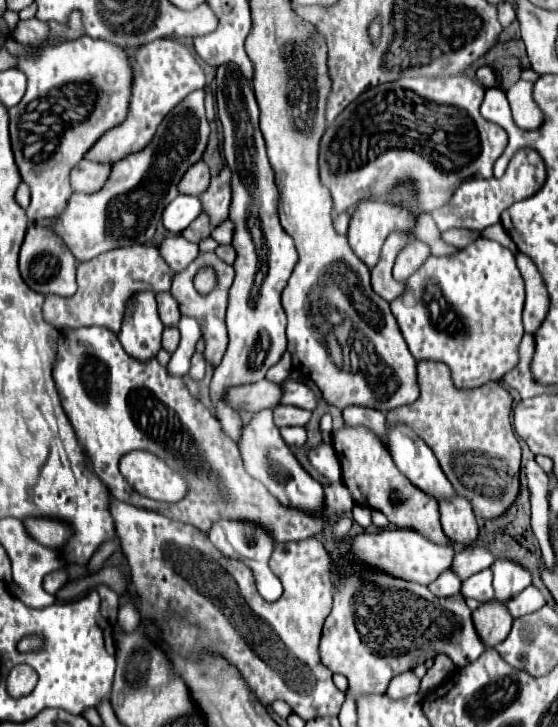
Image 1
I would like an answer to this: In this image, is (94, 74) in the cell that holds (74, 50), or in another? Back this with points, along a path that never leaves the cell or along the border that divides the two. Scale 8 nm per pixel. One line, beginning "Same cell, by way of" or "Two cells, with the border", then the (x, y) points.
Same cell, by way of (94, 55)

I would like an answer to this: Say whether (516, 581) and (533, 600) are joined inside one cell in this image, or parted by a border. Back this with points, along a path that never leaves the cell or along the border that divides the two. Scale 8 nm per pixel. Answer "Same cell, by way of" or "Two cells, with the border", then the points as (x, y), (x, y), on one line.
Two cells, with the border (506, 604), (515, 595), (524, 591), (529, 585), (532, 585)

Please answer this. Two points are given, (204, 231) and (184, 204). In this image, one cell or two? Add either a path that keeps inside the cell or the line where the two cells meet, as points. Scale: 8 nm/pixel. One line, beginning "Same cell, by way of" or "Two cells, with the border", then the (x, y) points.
Two cells, with the border (181, 234), (204, 212)

